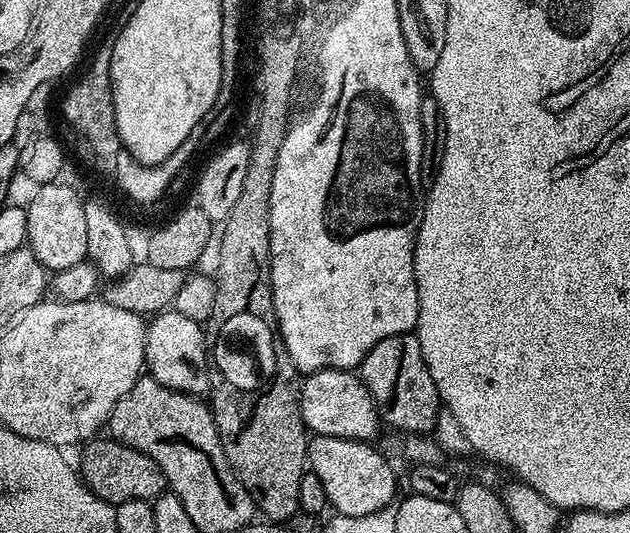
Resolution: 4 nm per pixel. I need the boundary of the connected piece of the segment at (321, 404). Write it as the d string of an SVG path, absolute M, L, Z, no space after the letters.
M340 368L309 373L302 382L302 417L314 436L373 441L380 429L378 408L364 386L361 375Z

